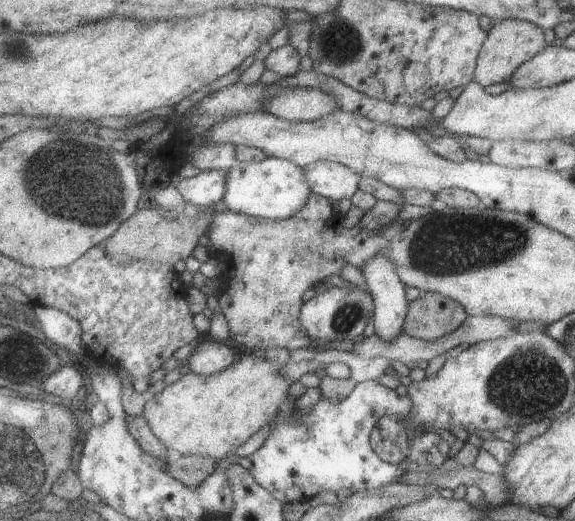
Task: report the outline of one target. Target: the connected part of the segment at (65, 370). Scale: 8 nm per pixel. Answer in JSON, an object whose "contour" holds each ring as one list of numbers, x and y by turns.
{"contour":[[75,365,71,367,61,367,59,371,55,371,53,375,49,375,45,381,43,381,43,391,52,393,59,396,64,402,70,402,77,404,77,395,81,395,83,387,83,377,81,372,75,369]]}

